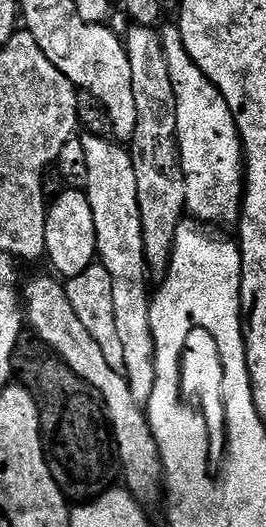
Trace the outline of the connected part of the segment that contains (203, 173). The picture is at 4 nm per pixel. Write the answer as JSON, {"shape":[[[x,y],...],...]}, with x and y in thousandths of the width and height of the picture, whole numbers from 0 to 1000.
{"shape":[[[669,46],[620,47],[609,49],[605,68],[620,120],[635,120],[635,150],[650,150],[650,180],[665,188],[665,256],[695,324],[703,404],[733,410],[737,421],[767,419],[748,421],[767,429],[880,429],[906,402],[921,307],[876,211],[861,211],[861,195],[831,173],[816,173],[741,120],[726,120],[711,97],[695,97]]]}

